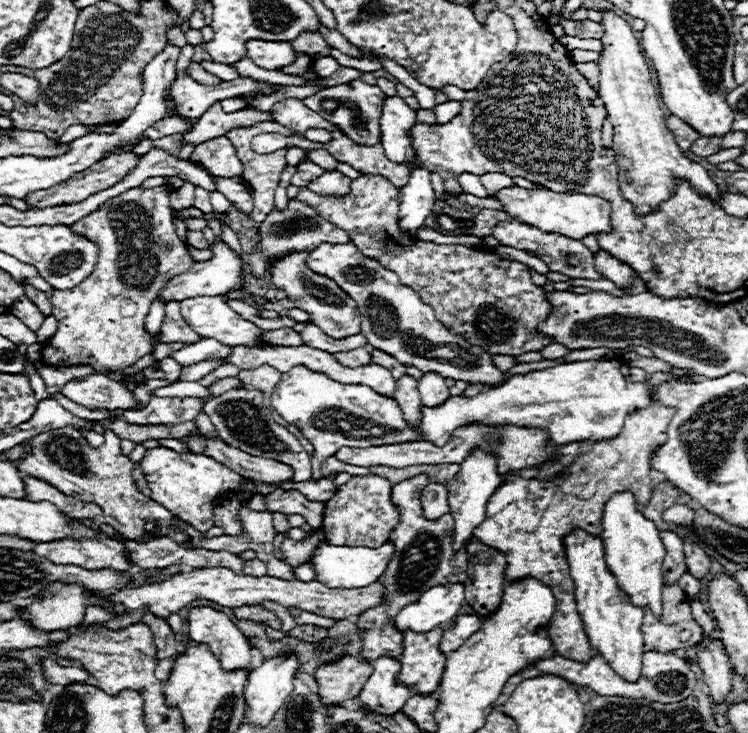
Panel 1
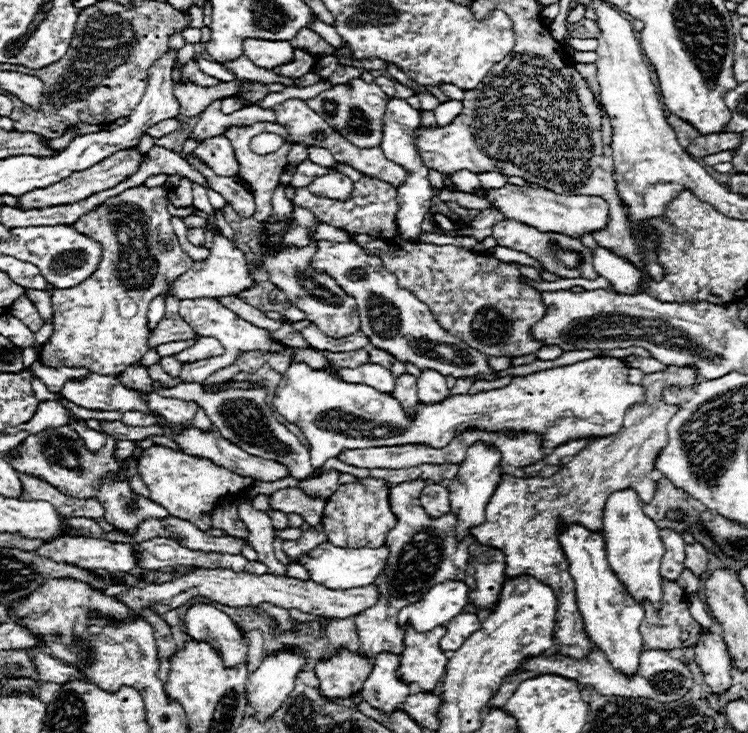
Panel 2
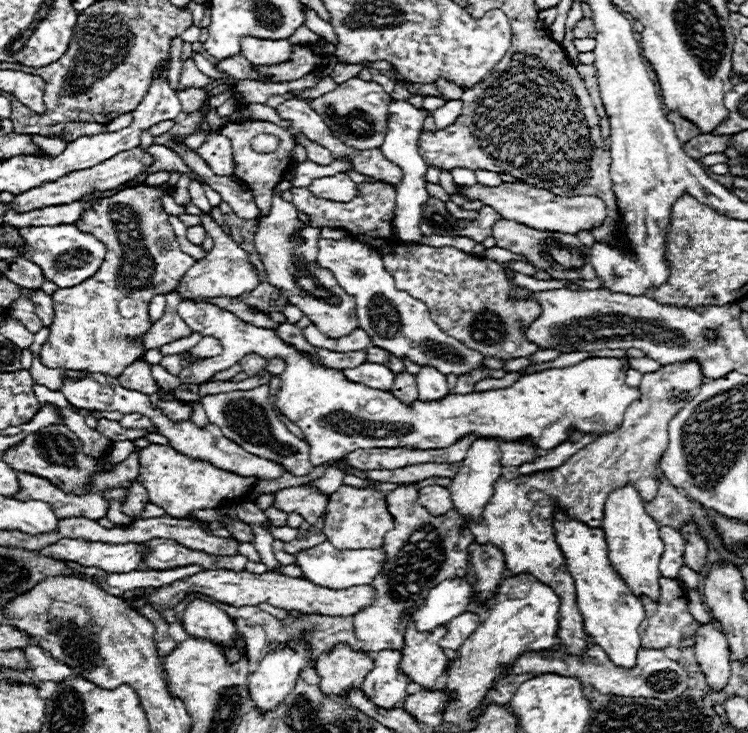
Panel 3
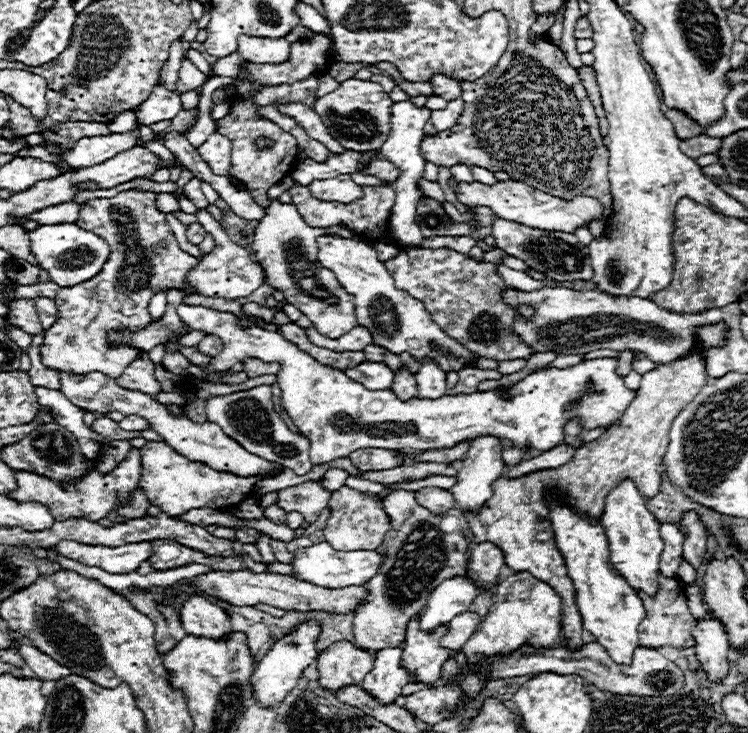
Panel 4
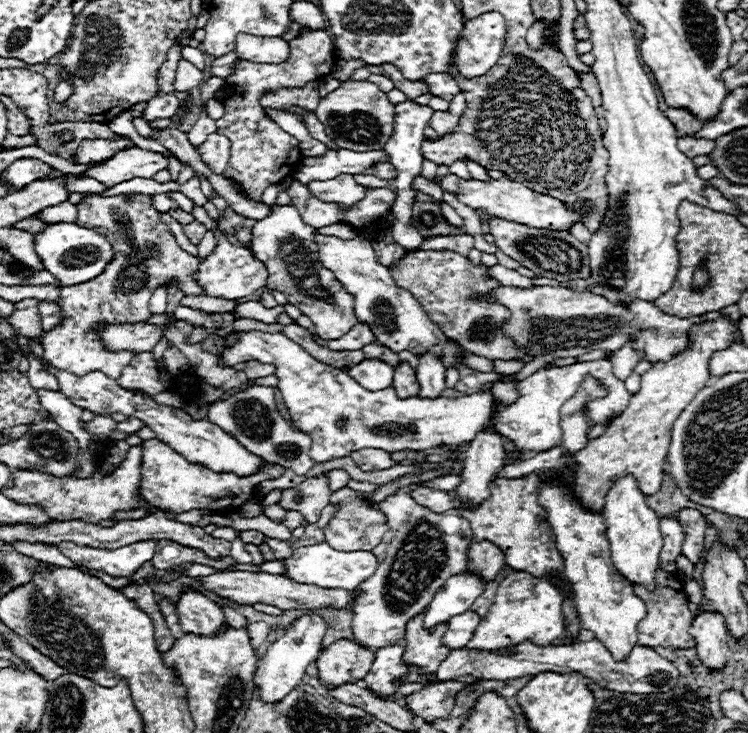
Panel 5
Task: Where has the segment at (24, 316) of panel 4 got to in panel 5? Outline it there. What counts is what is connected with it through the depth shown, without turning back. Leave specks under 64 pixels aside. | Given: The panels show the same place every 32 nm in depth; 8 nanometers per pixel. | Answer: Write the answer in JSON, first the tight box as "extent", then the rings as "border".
{"extent":[6,298,42,338],"border":[[[28,298],[28,300],[20,300],[14,304],[14,312],[10,314],[10,318],[6,318],[20,334],[36,338],[40,336],[42,330],[42,322],[40,322],[40,314],[38,314],[38,300]]]}

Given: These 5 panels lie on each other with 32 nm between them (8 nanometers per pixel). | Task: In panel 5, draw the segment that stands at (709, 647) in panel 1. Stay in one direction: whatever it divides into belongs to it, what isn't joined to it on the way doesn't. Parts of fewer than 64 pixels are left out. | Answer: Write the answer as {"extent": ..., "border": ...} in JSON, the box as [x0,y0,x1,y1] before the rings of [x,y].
{"extent":[690,610,730,674],"border":[[[704,610],[700,616],[694,618],[690,634],[694,634],[696,654],[708,668],[708,672],[714,674],[718,670],[724,670],[730,656],[730,648],[726,642],[728,630],[724,626],[724,620],[716,612]]]}

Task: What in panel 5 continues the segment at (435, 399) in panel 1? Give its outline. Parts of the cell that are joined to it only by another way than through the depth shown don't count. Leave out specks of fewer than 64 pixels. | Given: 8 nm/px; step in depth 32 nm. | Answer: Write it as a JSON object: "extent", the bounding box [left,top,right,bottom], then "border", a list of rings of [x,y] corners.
{"extent":[416,354,446,398],"border":[[[424,354],[420,358],[418,370],[416,370],[416,380],[420,386],[420,394],[422,398],[438,398],[446,384],[444,384],[444,366],[440,364],[438,358]]]}

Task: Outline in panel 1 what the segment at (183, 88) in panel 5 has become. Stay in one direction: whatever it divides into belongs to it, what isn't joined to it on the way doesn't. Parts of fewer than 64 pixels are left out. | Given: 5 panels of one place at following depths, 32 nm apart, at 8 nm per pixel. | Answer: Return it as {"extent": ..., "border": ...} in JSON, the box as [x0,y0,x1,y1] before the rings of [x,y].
{"extent":[188,62,222,86],"border":[[[192,62],[192,64],[190,64],[188,72],[190,72],[190,76],[192,76],[196,82],[206,82],[206,84],[210,84],[210,86],[216,86],[218,82],[222,82],[218,76],[214,76],[214,74],[206,72],[206,70],[204,70],[200,64],[196,64],[196,62]]]}

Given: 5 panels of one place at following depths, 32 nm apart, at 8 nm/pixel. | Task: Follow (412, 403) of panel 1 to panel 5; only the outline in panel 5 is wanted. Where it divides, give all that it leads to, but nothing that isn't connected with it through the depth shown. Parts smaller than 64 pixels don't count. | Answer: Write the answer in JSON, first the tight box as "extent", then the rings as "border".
{"extent":[392,364,418,398],"border":[[[398,364],[394,368],[394,384],[392,388],[396,390],[398,398],[412,398],[418,396],[418,380],[416,380],[416,372],[406,364]]]}

